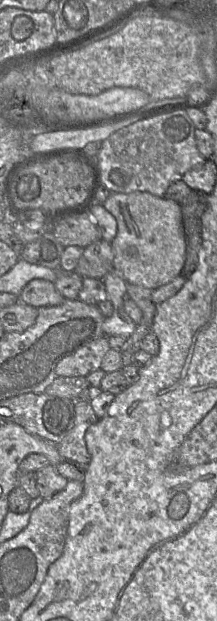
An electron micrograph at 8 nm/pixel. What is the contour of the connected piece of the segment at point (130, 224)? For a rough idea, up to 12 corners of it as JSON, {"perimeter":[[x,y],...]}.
{"perimeter":[[111,192],[112,269],[155,289],[182,275],[178,202]]}

